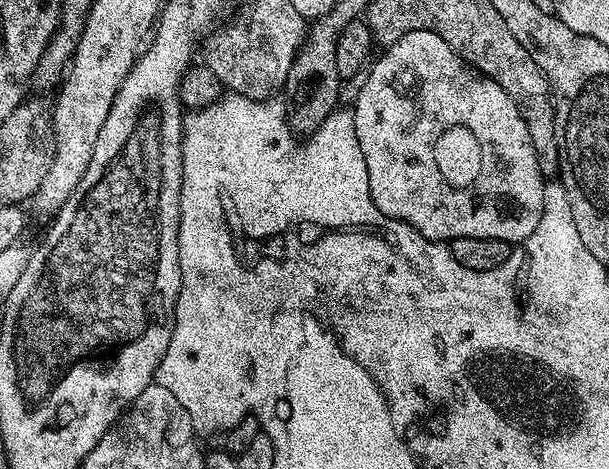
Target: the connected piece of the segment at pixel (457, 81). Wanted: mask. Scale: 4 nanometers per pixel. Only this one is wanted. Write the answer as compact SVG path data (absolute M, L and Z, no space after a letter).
M415 30L411 34L403 34L394 44L388 45L385 52L372 61L371 67L365 74L366 82L361 87L358 98L351 104L353 121L355 122L355 138L359 138L359 150L363 150L363 162L367 162L367 178L373 201L377 209L391 218L409 224L423 238L438 242L448 242L455 238L499 238L508 244L516 245L539 226L539 218L543 214L543 190L547 183L541 175L539 162L535 154L535 146L531 144L531 134L527 132L527 122L523 122L523 114L519 114L519 106L491 78L487 78L476 68L472 68L462 60L439 34L431 30Z

